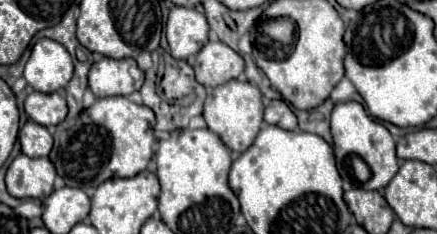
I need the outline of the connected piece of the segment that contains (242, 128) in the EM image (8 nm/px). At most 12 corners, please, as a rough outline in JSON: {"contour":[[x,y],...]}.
{"contour":[[231,79],[207,95],[203,117],[243,153],[263,125],[263,95]]}

